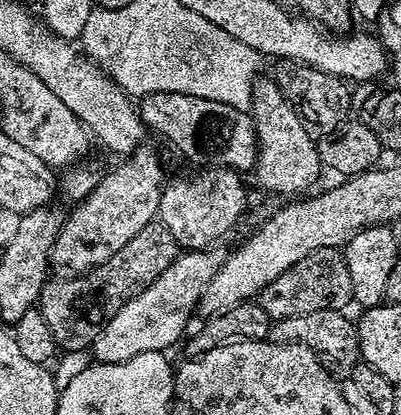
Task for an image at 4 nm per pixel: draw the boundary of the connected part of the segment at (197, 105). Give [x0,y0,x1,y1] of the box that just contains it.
[139,92,257,173]

